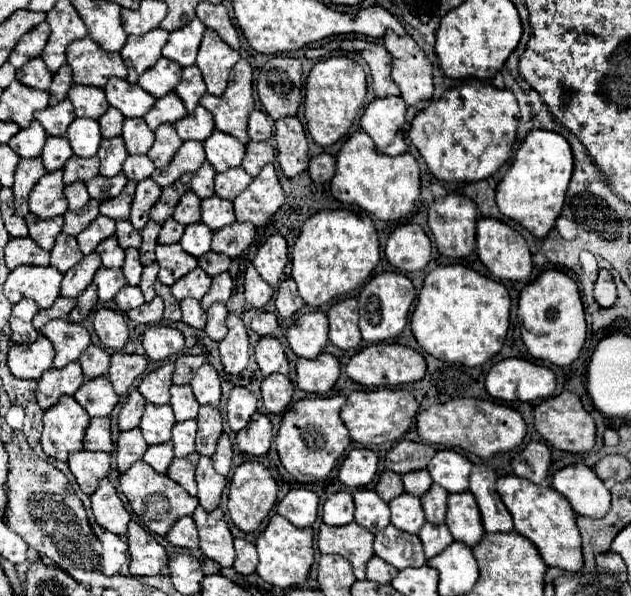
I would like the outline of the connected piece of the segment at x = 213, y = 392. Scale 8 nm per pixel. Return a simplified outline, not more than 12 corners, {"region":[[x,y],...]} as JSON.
{"region":[[204,363],[190,381],[200,405],[218,407],[220,379]]}

